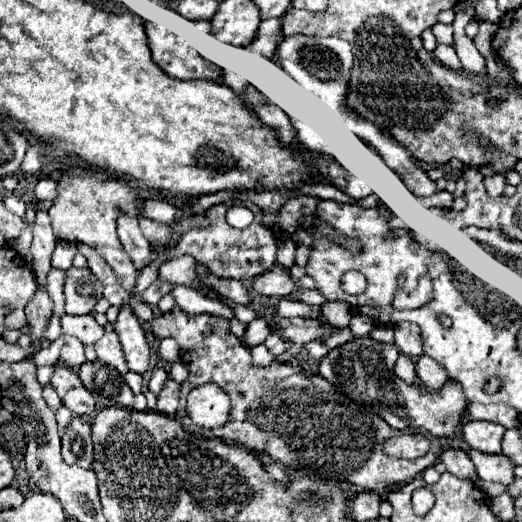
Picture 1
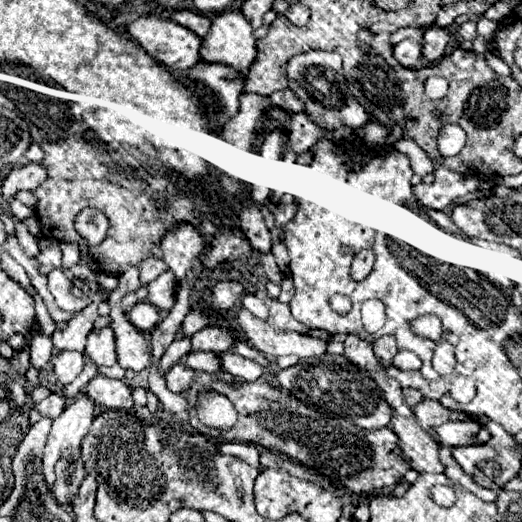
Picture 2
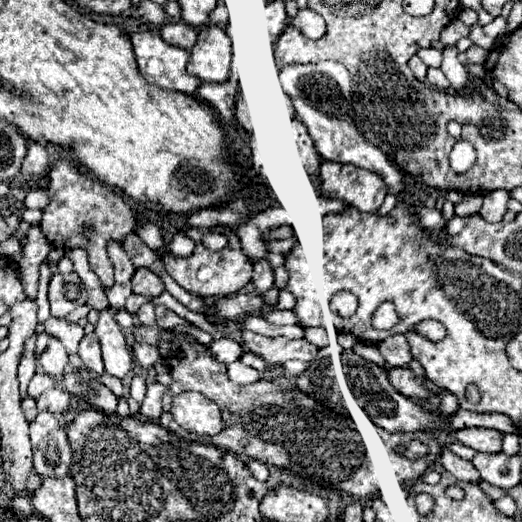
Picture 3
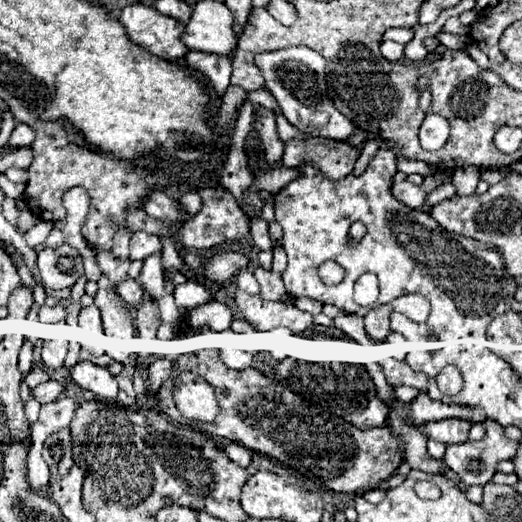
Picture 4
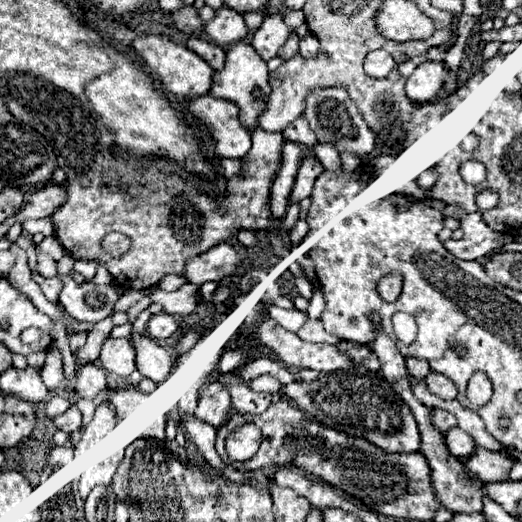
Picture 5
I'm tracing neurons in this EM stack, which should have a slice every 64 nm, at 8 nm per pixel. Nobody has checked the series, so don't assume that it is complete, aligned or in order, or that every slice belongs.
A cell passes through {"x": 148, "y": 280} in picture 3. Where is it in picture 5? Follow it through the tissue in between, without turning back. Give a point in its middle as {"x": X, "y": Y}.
{"x": 170, "y": 283}

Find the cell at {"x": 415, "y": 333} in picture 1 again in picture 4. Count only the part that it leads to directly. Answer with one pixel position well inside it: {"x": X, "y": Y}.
{"x": 377, "y": 322}

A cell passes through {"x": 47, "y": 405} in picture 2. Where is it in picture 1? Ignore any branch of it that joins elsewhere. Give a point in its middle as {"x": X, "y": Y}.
{"x": 80, "y": 401}

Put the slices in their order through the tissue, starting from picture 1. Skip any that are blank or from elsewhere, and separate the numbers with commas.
1, 3, 4, 2, 5

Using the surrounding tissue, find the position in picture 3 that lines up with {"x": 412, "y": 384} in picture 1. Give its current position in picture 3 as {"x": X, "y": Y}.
{"x": 407, "y": 394}

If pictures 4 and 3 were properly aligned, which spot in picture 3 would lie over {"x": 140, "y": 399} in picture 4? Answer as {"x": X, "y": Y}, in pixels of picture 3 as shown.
{"x": 141, "y": 417}

